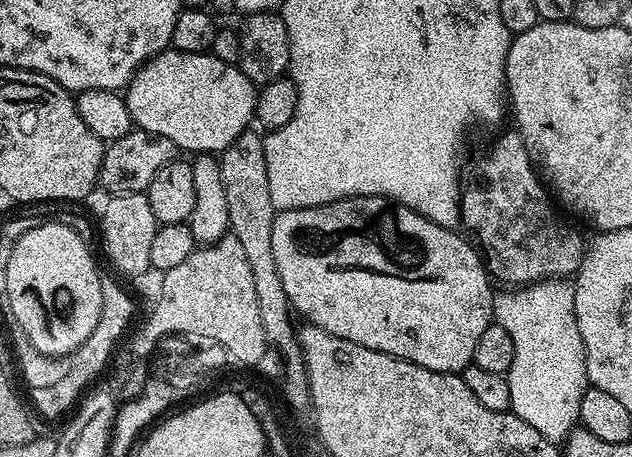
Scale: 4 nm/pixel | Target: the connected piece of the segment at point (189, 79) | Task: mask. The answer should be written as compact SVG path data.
M168 49L155 55L143 64L125 88L127 108L131 122L140 131L161 133L169 137L180 152L221 153L242 131L248 130L255 119L256 84L245 77L239 66L233 63L222 63L216 55L210 53L189 53Z

